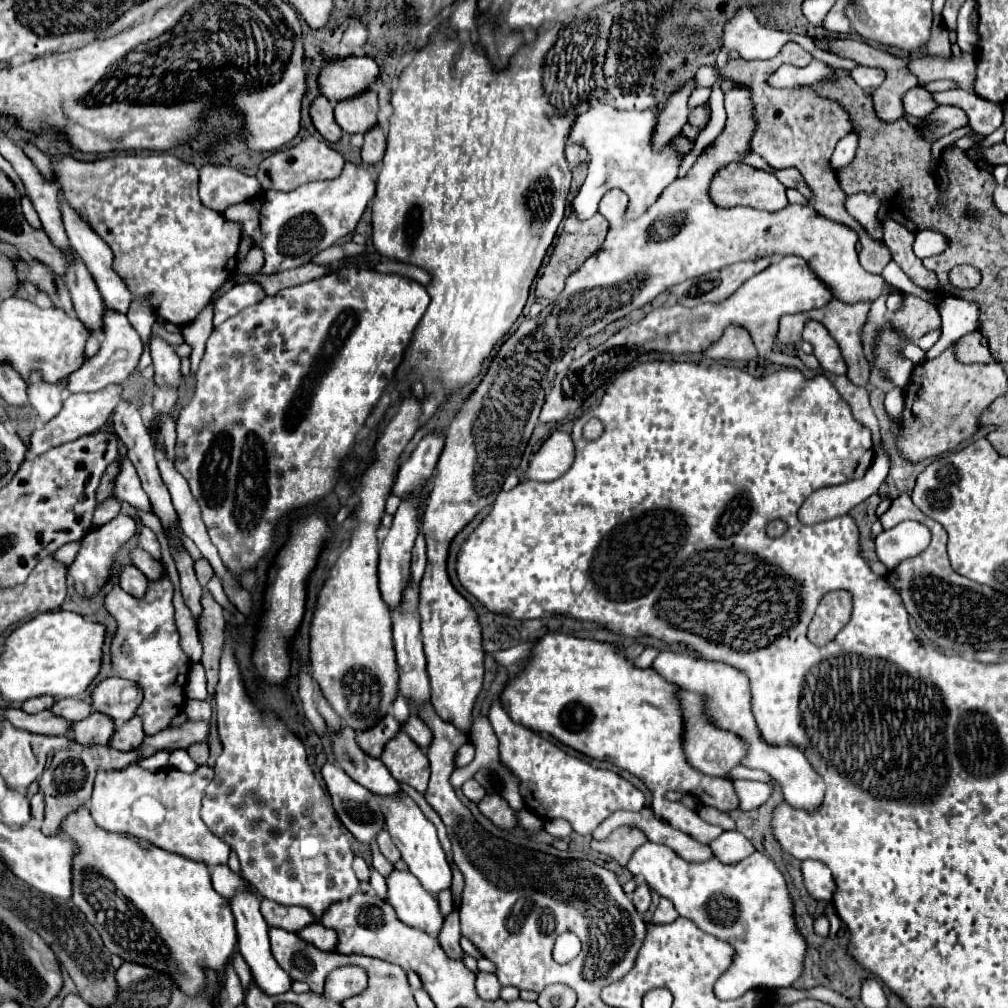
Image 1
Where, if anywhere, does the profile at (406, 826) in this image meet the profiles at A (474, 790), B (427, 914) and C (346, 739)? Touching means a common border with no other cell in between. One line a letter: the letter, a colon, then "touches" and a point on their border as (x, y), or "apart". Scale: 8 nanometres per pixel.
A: apart
B: touches (420, 883)
C: touches (391, 796)

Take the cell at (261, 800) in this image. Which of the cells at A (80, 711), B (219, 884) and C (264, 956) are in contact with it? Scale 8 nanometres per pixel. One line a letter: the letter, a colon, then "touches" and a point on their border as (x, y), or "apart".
A: apart
B: touches (248, 883)
C: touches (255, 893)

